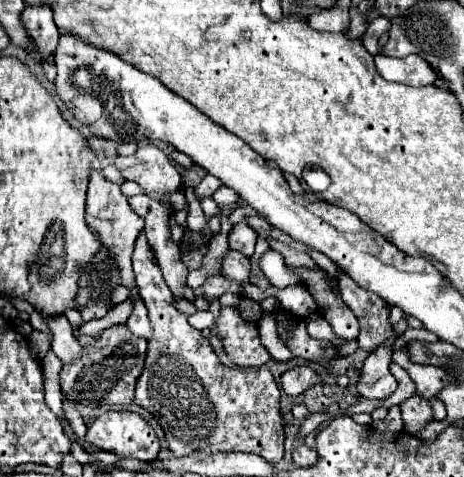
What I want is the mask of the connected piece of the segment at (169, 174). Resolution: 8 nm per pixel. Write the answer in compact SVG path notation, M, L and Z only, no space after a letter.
M144 143L144 145L140 145L140 149L132 157L116 157L116 167L122 171L122 177L126 181L136 181L148 197L158 199L164 207L174 211L170 195L176 193L178 189L182 189L182 177L180 177L178 169L172 165L172 161L166 157L166 153L160 147Z

